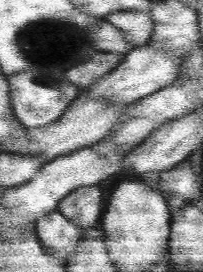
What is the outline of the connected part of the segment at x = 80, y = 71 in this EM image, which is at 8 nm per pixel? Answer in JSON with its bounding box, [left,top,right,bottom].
[65,51,123,89]

